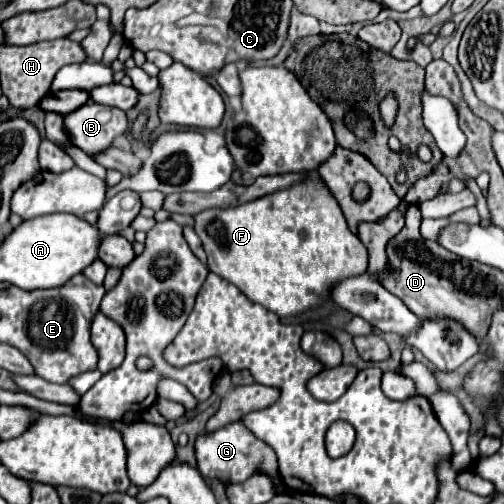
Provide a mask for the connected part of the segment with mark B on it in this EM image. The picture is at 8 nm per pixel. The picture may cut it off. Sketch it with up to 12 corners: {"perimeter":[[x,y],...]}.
{"perimeter":[[86,102],[64,116],[64,132],[86,154],[124,130],[126,112]]}

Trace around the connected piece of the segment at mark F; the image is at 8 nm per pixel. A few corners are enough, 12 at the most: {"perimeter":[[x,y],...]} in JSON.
{"perimeter":[[318,172],[194,216],[210,272],[294,316],[368,252]]}

